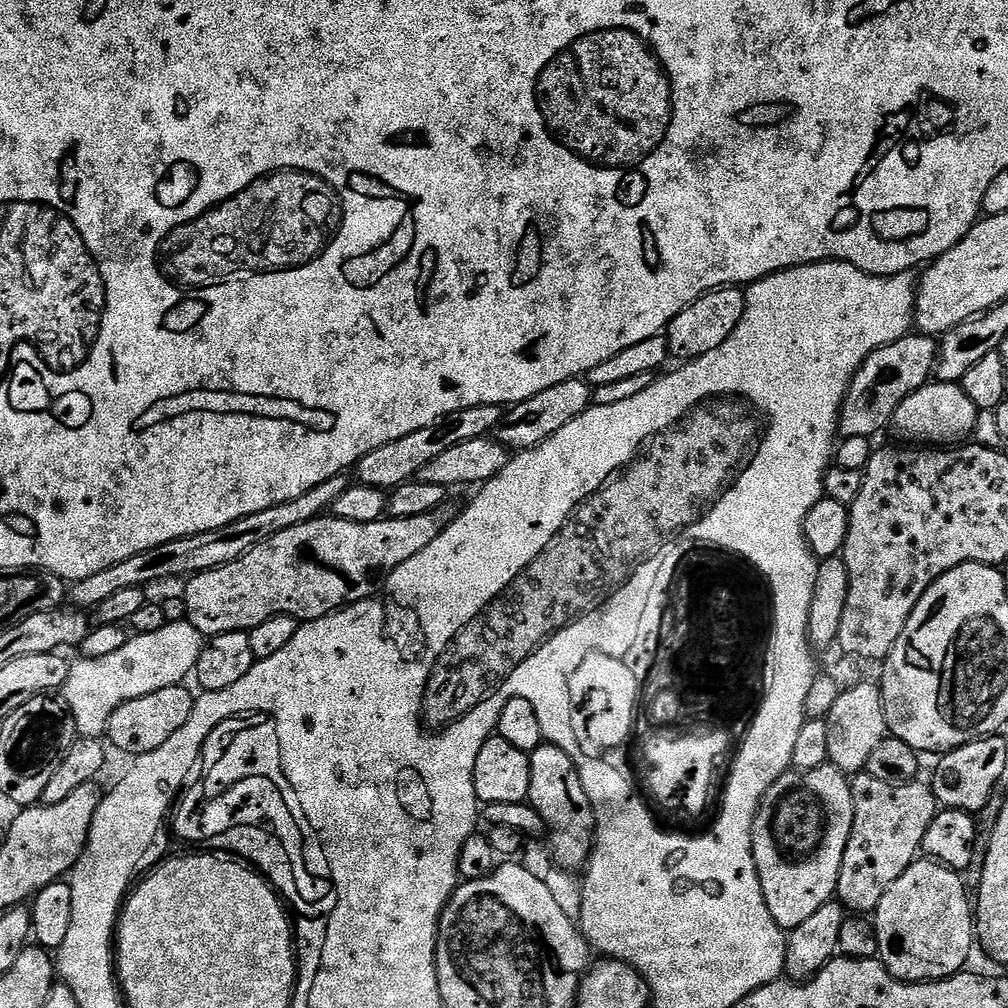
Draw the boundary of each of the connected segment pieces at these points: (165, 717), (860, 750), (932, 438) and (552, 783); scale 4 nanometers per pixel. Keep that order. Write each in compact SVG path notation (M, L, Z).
M175 684L166 690L154 690L154 694L146 694L146 698L134 698L134 702L126 702L110 714L106 740L113 749L125 752L128 758L142 754L150 754L150 750L158 750L173 734L178 734L186 722L190 722L190 714L196 705L194 692L188 686Z
M879 683L845 687L834 705L834 710L830 710L826 719L830 730L829 736L826 737L826 742L830 745L828 763L845 774L865 771L870 762L870 754L874 754L878 742L882 742L885 736L889 735Z
M929 382L903 400L892 415L888 430L902 444L956 446L975 433L979 413L960 384Z
M547 742L535 748L528 757L530 762L530 790L527 803L544 820L547 835L552 835L552 856L564 870L583 869L592 855L592 842L596 834L596 819L590 798L582 787L582 778L576 763L553 744Z

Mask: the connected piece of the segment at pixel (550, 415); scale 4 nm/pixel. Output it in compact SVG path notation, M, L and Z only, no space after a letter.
M577 378L558 382L558 386L550 386L550 390L542 390L542 394L534 394L534 398L526 398L526 402L511 405L494 433L495 439L509 450L523 450L538 446L546 442L546 438L558 434L558 430L562 430L566 422L574 422L574 418L578 418L591 408L593 391L587 379Z

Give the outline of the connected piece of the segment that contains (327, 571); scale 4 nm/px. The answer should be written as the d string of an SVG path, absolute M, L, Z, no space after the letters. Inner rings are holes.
M441 506L430 514L418 514L418 518L393 516L374 522L346 522L325 514L319 520L302 522L302 526L290 526L290 530L266 538L266 542L226 566L187 577L188 585L182 591L186 619L205 638L211 638L227 632L247 632L271 616L293 616L301 622L329 616L339 608L377 595L388 575L402 562L414 558L414 554L426 550L453 518L454 512Z

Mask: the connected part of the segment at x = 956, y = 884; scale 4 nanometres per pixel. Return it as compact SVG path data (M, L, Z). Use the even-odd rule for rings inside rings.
M931 858L917 859L904 871L902 878L882 894L874 913L874 923L880 947L878 959L895 980L922 984L930 980L945 980L969 967L968 959L974 948L974 904L964 888L961 873Z

